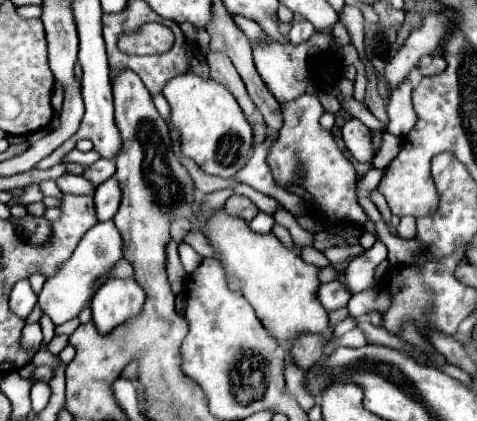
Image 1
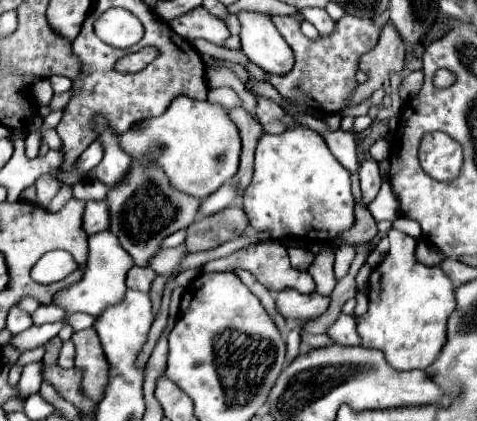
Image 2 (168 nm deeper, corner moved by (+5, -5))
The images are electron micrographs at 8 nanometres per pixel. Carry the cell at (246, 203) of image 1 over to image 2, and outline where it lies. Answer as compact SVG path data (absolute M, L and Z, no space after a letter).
M228 207L218 215L210 215L206 219L194 221L188 227L184 249L186 253L214 249L232 237L240 237L246 229L248 229L248 221L244 209Z

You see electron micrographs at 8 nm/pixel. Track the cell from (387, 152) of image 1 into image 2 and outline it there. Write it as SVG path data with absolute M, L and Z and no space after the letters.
M378 139L378 141L370 147L370 155L372 155L372 159L376 159L378 163L384 161L384 159L388 159L388 151L390 151L390 145L388 145L386 139Z

